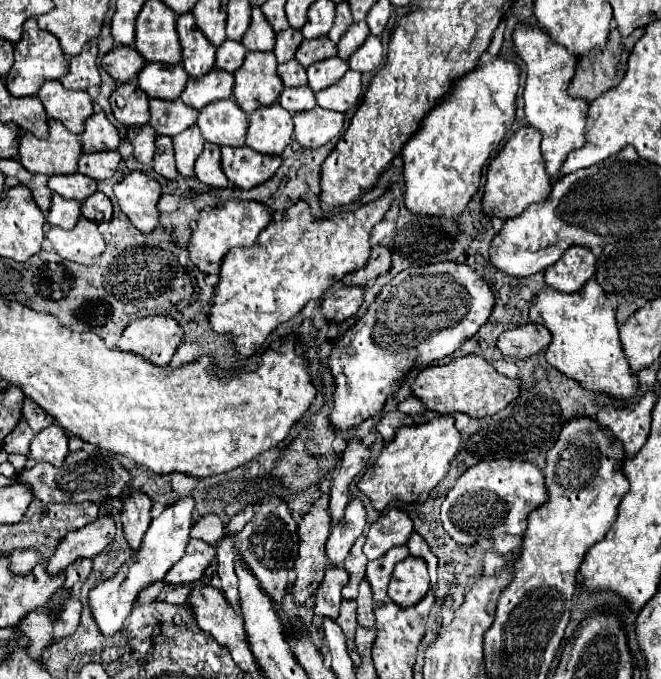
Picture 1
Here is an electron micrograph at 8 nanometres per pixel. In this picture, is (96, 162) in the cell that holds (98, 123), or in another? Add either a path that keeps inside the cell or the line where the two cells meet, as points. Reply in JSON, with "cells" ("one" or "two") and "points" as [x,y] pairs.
{"cells":"two","points":[[83,153],[88,154],[117,150]]}

